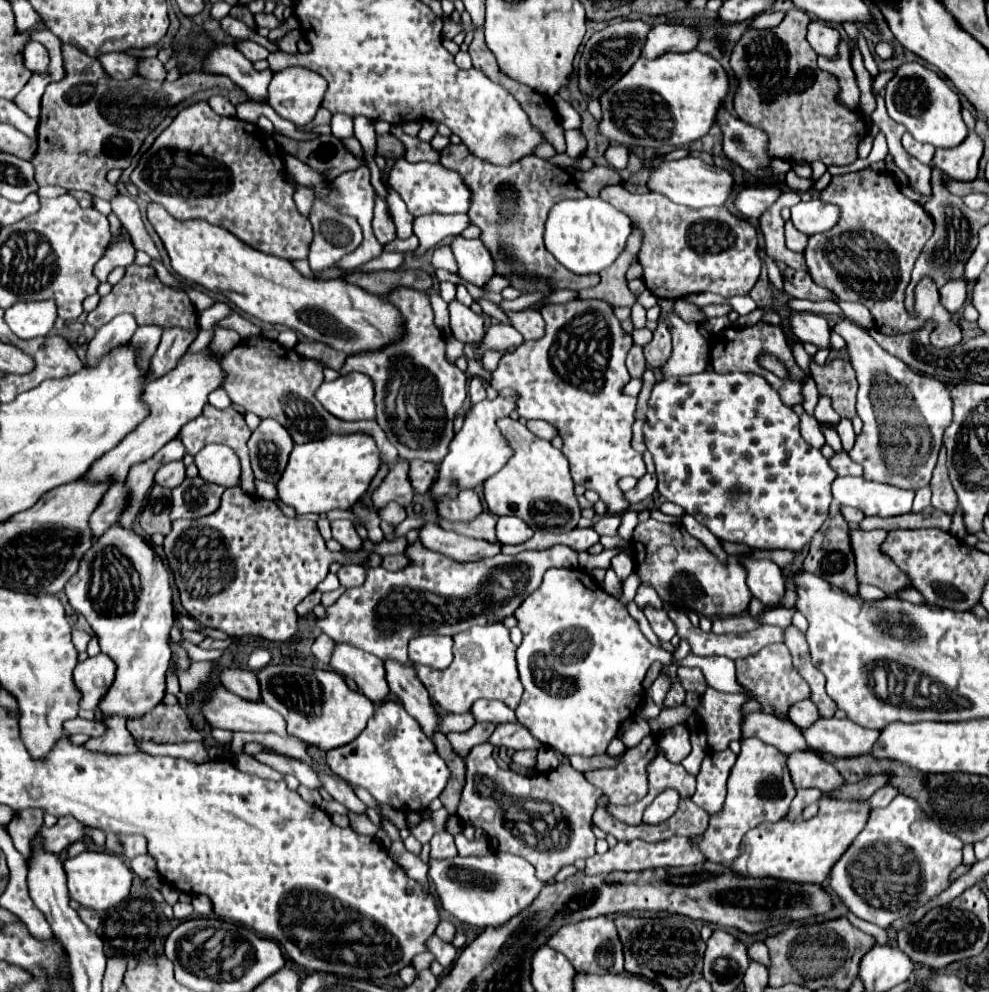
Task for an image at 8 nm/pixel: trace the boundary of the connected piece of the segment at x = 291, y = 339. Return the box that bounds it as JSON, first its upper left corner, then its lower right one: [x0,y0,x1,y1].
[277,331,298,350]

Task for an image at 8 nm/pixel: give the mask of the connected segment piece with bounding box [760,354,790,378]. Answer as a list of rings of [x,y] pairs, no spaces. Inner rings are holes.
[[[760,354],[760,366],[764,366],[768,372],[776,374],[778,378],[788,378],[790,376],[786,366],[780,360],[776,360],[776,356],[772,356],[772,354]]]

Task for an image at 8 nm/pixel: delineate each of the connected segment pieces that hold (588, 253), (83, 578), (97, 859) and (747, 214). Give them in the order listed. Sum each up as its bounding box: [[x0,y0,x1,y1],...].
[[544,196,630,274],[64,526,174,718],[64,850,132,910],[734,186,780,218]]

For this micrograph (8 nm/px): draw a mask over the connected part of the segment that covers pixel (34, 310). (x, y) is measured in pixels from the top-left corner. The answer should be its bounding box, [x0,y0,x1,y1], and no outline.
[4,300,56,338]

